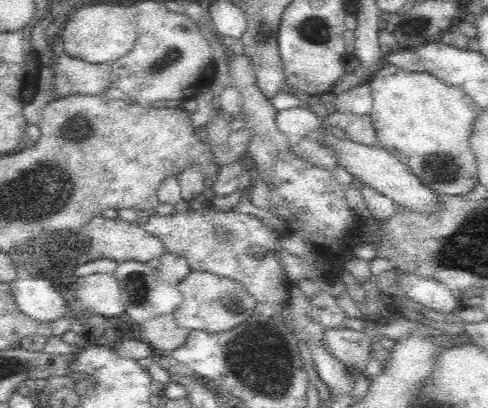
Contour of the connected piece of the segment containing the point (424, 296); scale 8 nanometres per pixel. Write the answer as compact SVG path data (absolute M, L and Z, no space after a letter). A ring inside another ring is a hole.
M416 275L398 277L401 283L399 290L404 291L406 297L432 310L449 314L460 309L458 299L453 296L444 284L433 279L426 279Z

